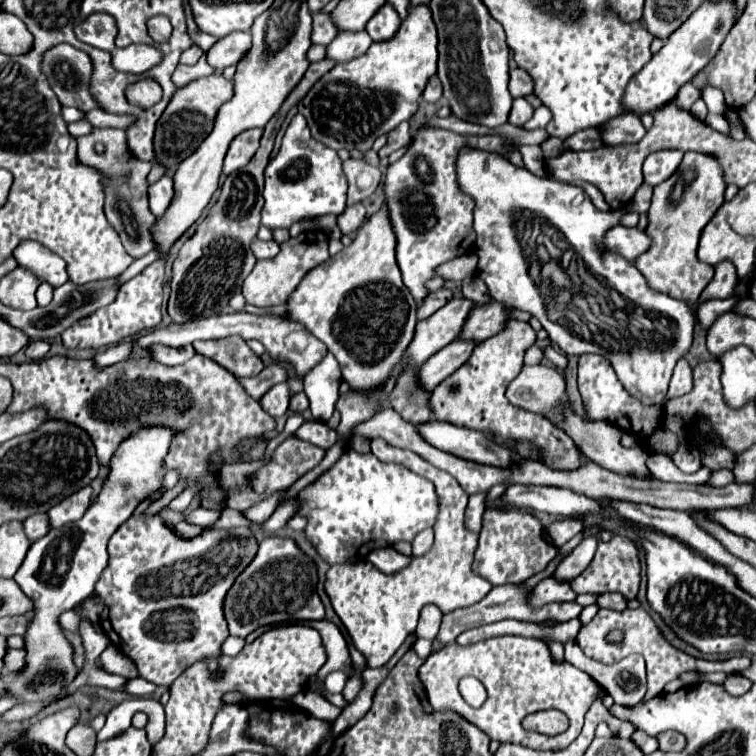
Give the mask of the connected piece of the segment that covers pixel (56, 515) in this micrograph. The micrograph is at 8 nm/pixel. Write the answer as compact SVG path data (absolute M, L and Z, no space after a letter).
M87 485L87 487L79 489L77 493L73 493L71 497L63 499L59 505L53 505L49 509L51 529L63 527L65 523L79 521L83 517L83 513L87 511L87 507L91 505L91 495L93 495L93 489L91 489L91 485Z

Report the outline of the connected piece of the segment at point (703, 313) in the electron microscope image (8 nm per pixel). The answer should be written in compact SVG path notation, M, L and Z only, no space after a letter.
M731 297L731 299L723 299L723 301L717 301L717 299L707 299L699 305L699 311L697 311L697 319L701 323L703 329L707 329L711 323L715 323L715 319L727 311L733 309L733 305L739 301L739 297Z

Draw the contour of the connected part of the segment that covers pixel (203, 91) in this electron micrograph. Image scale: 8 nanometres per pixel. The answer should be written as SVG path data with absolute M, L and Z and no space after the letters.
M213 73L203 79L195 79L183 89L175 91L175 97L167 105L165 113L157 121L155 131L155 159L165 167L177 167L183 159L187 159L211 133L215 115L219 107L233 97L233 81L225 79L221 73Z

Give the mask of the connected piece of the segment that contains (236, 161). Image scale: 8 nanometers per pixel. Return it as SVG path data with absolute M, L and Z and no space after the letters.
M247 129L231 141L227 157L225 157L225 165L223 165L225 175L231 175L233 171L245 167L251 161L251 157L259 149L261 135L263 135L263 129Z

